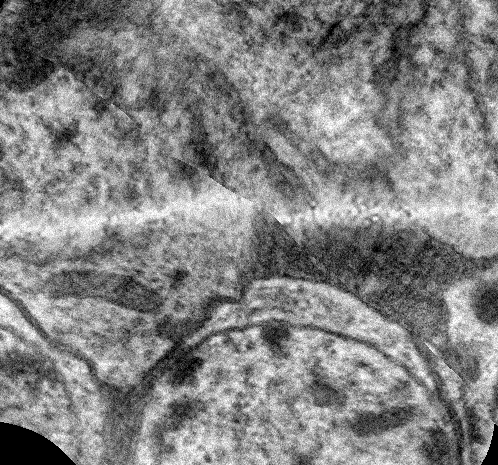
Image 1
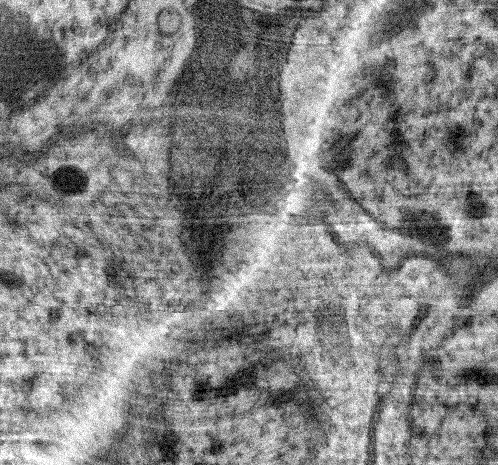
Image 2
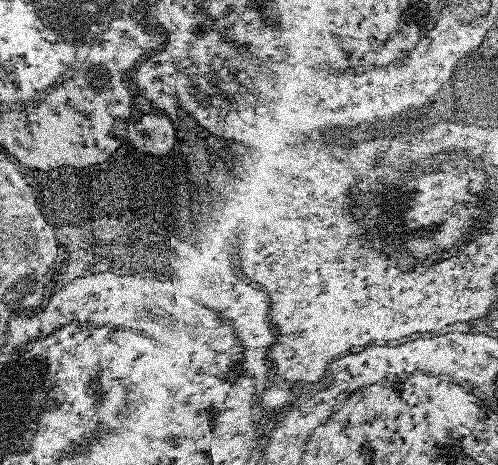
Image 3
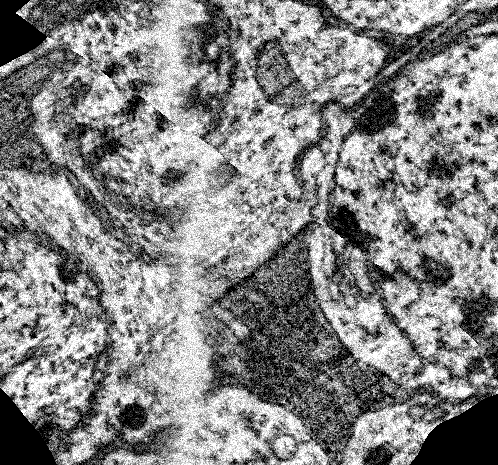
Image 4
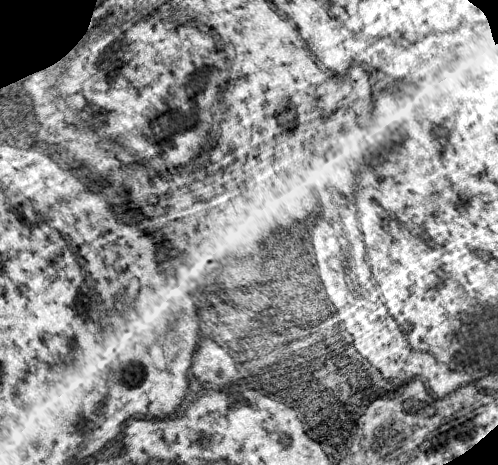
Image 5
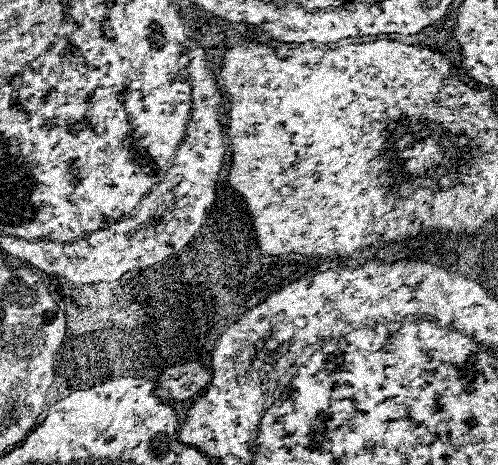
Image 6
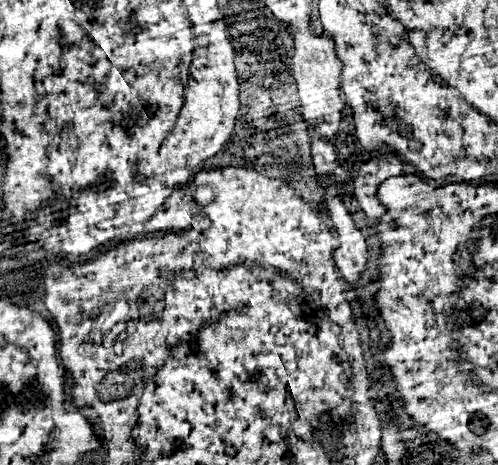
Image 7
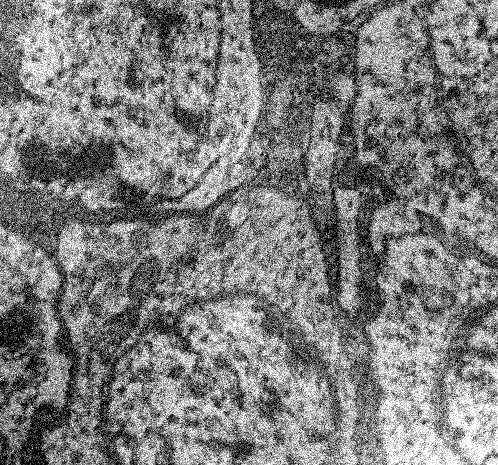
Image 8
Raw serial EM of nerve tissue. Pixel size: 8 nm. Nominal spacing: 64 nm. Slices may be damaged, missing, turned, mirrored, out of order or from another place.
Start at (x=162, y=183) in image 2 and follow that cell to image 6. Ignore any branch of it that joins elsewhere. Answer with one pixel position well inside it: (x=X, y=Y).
(x=185, y=382)

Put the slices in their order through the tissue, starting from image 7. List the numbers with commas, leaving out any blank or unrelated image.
7, 8, 1, 4, 2, 5, 3, 6

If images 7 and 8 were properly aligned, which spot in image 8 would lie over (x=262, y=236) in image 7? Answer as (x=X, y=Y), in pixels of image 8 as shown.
(x=269, y=260)

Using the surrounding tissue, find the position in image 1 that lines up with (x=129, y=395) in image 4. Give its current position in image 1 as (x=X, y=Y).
(x=364, y=75)

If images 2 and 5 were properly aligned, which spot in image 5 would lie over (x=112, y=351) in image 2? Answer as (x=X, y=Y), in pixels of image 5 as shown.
(x=45, y=217)

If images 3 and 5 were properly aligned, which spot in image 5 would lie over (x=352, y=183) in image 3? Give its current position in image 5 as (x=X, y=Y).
(x=169, y=163)

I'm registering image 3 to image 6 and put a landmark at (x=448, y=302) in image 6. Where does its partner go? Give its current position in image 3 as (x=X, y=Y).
(x=410, y=87)

